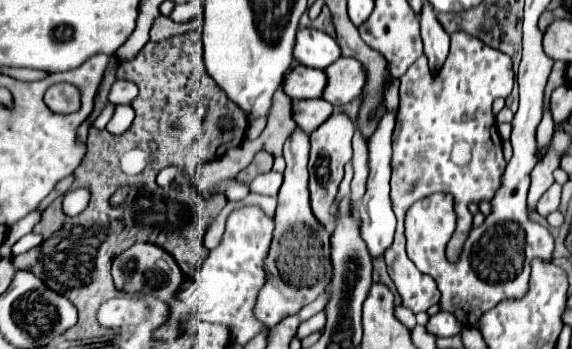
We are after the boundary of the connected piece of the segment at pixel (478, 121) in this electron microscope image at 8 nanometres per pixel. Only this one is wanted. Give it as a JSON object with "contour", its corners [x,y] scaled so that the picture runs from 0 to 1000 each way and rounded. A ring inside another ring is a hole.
{"contour":[[[809,89],[788,100],[785,163],[764,215],[753,215],[747,192],[747,163],[733,163],[701,221],[701,289],[684,393],[684,576],[687,610],[694,622],[694,662],[687,702],[673,725],[673,754],[680,765],[680,794],[691,811],[705,880],[719,885],[722,897],[747,891],[753,874],[767,868],[767,828],[750,788],[729,777],[729,765],[708,725],[708,605],[719,593],[719,582],[753,553],[788,553],[799,610],[799,645],[781,702],[780,731],[787,751],[802,742],[827,628],[816,582],[837,582],[841,570],[858,576],[876,530],[876,501],[886,467],[879,456],[876,393],[865,364],[858,295],[869,278],[886,278],[897,255],[897,238],[900,215],[893,163]],[[799,404],[816,404],[823,415],[823,461],[813,479],[802,479],[788,461],[788,427]]]}

